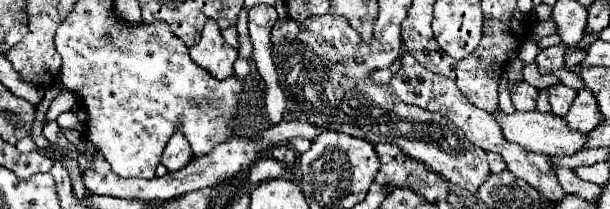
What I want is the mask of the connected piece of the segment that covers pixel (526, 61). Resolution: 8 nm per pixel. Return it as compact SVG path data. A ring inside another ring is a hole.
M526 39L526 42L520 46L519 58L523 62L523 65L529 65L535 62L536 56L539 52L539 48L536 41L532 39Z

